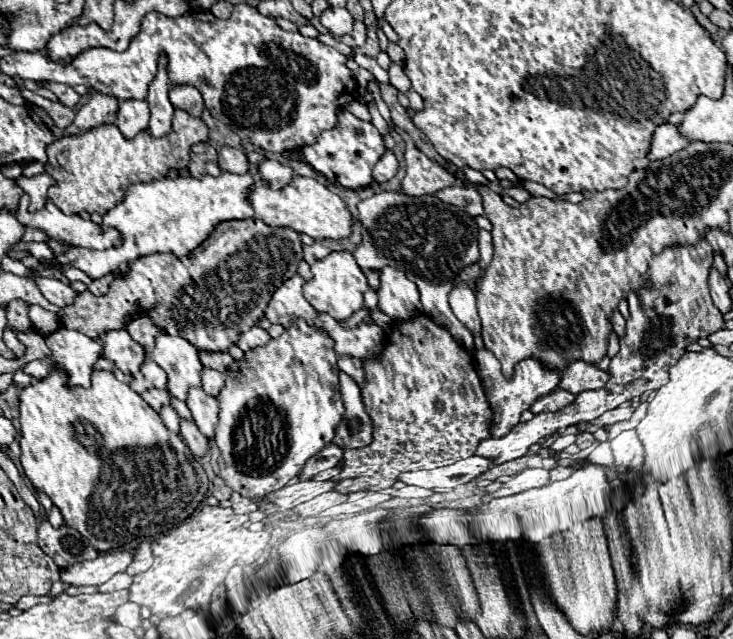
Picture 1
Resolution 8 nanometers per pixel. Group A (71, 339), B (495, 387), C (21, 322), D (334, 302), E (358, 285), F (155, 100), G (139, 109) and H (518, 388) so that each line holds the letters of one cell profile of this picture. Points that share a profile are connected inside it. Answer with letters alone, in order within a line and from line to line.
A
B H
C
D E
F
G

